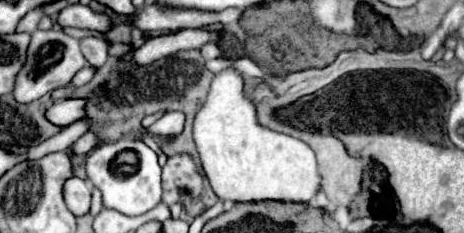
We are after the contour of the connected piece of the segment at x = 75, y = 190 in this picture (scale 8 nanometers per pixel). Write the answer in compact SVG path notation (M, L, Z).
M70 176L64 182L64 202L74 216L84 216L90 212L90 192L92 186L82 178Z

